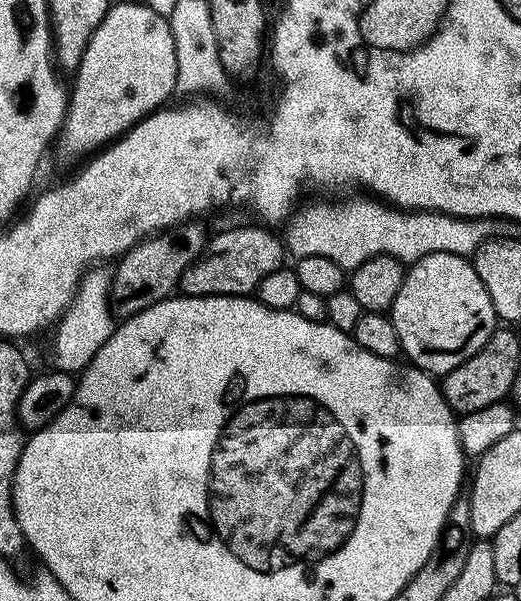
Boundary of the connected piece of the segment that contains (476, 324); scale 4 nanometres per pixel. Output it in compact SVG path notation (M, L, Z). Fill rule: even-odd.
M449 253L426 255L405 272L402 291L398 291L398 299L394 299L390 316L398 331L403 356L429 375L443 375L470 359L479 349L484 348L484 344L498 328L498 318L490 303L490 295L482 279L478 279L475 264L467 257Z

